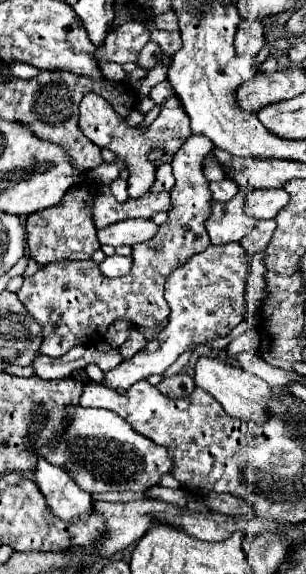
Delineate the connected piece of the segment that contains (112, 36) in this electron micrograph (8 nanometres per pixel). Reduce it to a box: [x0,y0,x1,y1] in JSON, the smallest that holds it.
[94,21,150,65]

